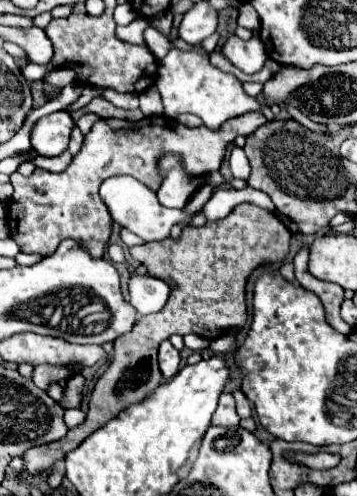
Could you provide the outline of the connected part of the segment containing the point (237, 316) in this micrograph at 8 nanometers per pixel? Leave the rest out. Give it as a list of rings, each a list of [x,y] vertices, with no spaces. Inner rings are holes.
[[[241,203],[225,219],[209,221],[203,227],[185,225],[179,241],[163,239],[131,247],[131,257],[143,263],[153,277],[169,277],[177,287],[171,291],[167,305],[159,313],[141,317],[129,335],[121,335],[115,341],[113,361],[93,389],[87,419],[75,429],[69,429],[63,439],[37,445],[23,455],[27,473],[35,475],[51,469],[69,451],[79,447],[85,437],[111,421],[125,405],[145,399],[163,381],[157,367],[157,349],[161,341],[169,339],[173,333],[195,333],[213,341],[233,327],[243,327],[247,321],[245,283],[249,273],[263,263],[283,261],[289,253],[289,241],[291,231],[281,219],[277,219],[277,215],[257,205]]]

